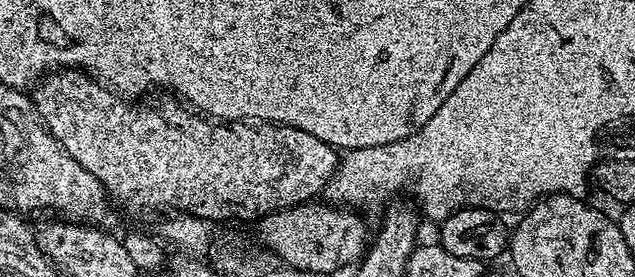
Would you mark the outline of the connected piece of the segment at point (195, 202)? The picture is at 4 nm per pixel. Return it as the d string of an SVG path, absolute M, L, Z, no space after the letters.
M63 70L58 74L48 75L43 82L44 84L33 92L33 101L47 133L78 164L85 166L85 170L89 170L89 174L93 174L93 178L97 178L97 182L107 191L108 197L116 205L124 204L125 207L132 208L135 212L167 212L163 214L196 216L216 222L228 222L227 220L252 220L255 222L274 212L314 201L318 197L315 195L318 192L320 195L326 189L327 184L331 181L331 176L335 173L335 167L339 164L340 153L330 144L321 142L321 138L313 138L313 134L305 134L305 130L297 130L293 126L266 122L212 122L208 117L196 114L190 107L184 106L178 99L175 99L176 101L167 100L160 108L146 108L145 105L139 104L143 102L128 102L122 95L116 94L83 70Z

